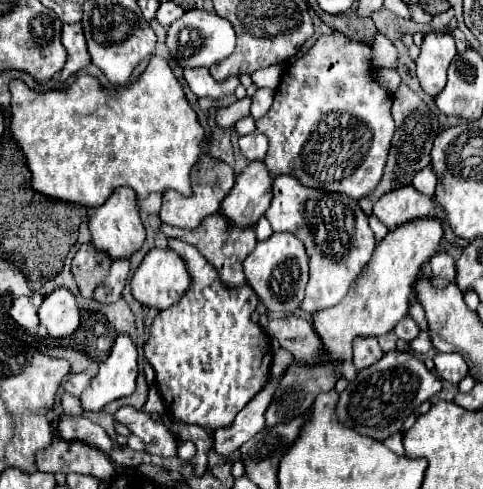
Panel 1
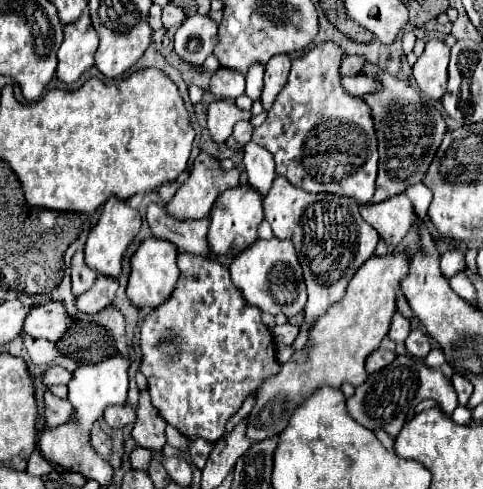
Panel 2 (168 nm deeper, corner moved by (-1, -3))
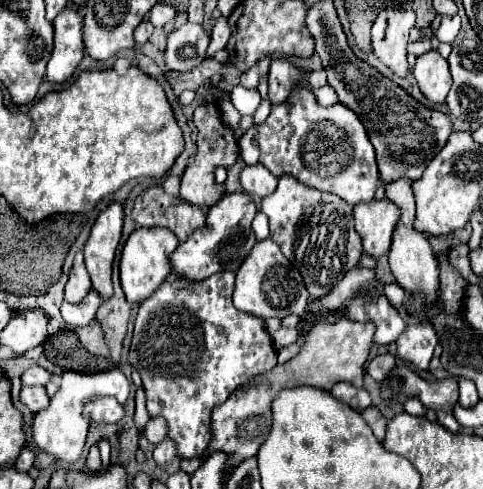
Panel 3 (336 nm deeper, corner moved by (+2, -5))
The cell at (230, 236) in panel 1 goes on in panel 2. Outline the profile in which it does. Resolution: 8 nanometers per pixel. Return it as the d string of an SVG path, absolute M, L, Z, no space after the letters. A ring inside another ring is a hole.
M149 203L147 223L155 237L169 239L173 245L177 245L179 253L209 257L209 247L207 247L209 219L179 221L167 213L165 203Z

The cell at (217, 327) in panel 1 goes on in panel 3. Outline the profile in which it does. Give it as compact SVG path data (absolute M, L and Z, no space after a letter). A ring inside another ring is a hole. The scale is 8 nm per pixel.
M222 271L222 273L216 273L208 279L202 279L202 281L188 281L180 275L170 275L162 287L152 295L152 299L146 299L142 305L140 305L140 311L138 311L138 317L136 317L136 325L134 325L134 339L132 339L132 347L130 347L130 355L128 355L128 361L130 365L140 373L142 377L142 383L144 383L144 391L146 391L146 409L150 413L150 417L162 417L166 421L166 427L168 427L168 435L176 441L178 445L178 457L200 457L204 455L208 443L210 443L210 415L212 415L212 409L220 403L224 403L224 399L228 399L228 395L252 381L256 375L264 373L264 371L270 371L272 367L276 367L276 349L272 347L272 337L268 335L268 331L264 329L264 321L256 315L248 315L248 313L242 313L242 311L236 311L236 307L232 305L232 289L234 289L234 273L232 271Z

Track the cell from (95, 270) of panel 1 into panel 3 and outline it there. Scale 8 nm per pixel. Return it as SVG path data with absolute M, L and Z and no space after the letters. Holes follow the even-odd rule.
M78 253L74 257L74 265L70 269L70 279L68 279L66 291L64 291L64 301L78 303L90 289L92 289L92 283L86 273L86 267L84 267L84 257L82 257L82 253Z

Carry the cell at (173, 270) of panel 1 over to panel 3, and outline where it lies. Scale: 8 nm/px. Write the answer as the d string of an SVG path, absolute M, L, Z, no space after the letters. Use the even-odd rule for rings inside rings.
M162 227L136 229L128 237L122 251L122 259L120 259L120 279L122 279L122 289L126 293L126 299L130 303L146 301L160 287L160 283L172 273L170 255L176 247L178 247L176 235L172 235L172 231Z

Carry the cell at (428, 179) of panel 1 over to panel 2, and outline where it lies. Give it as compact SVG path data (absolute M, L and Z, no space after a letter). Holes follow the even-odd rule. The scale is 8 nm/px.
M417 183L417 185L411 185L405 189L405 195L411 199L413 207L419 211L419 215L427 215L427 207L431 203L431 189L427 189L423 183Z

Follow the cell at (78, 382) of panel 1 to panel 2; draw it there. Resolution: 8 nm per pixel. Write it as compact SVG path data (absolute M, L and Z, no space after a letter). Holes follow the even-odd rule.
M49 367L45 373L43 373L43 383L47 385L47 387L51 387L51 385L67 385L69 383L69 379L71 379L71 373L67 371L67 369L63 369L63 367Z

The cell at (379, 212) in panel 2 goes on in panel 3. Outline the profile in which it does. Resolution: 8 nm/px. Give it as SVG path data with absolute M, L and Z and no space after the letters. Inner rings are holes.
M372 199L368 203L354 205L356 231L364 241L364 253L380 257L390 251L392 235L400 219L400 209L388 199Z

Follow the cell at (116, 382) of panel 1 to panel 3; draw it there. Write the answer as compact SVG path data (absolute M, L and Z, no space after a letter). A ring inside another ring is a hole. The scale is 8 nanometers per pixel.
M120 369L110 371L98 371L98 373L78 373L78 371L64 371L62 383L56 395L50 397L50 407L36 413L34 425L32 425L32 437L40 451L52 455L54 459L74 463L80 459L84 447L86 447L86 435L90 425L90 415L84 415L84 407L98 397L116 397L120 405L126 403L130 391L128 379L122 375Z

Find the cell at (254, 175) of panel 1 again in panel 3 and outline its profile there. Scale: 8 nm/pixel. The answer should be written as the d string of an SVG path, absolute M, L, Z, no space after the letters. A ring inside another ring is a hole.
M226 193L220 203L212 205L208 209L208 215L206 215L206 225L200 229L200 231L194 231L190 235L190 239L186 243L180 243L178 249L172 253L172 267L174 267L174 273L176 275L184 275L186 279L192 279L192 281L200 281L204 277L210 277L214 273L220 273L220 271L238 271L240 263L244 261L244 257L248 255L248 251L252 251L256 239L254 239L254 231L252 231L252 221L258 213L258 207L256 203L252 201L252 197L248 193Z

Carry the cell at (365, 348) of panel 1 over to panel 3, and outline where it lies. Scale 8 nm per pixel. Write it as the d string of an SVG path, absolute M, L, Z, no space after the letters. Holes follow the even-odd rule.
M384 353L384 355L378 355L378 357L374 357L370 363L368 363L368 369L366 369L366 373L372 377L372 379L376 379L376 381L382 381L386 375L388 375L388 371L394 367L394 357L390 355L390 353Z

